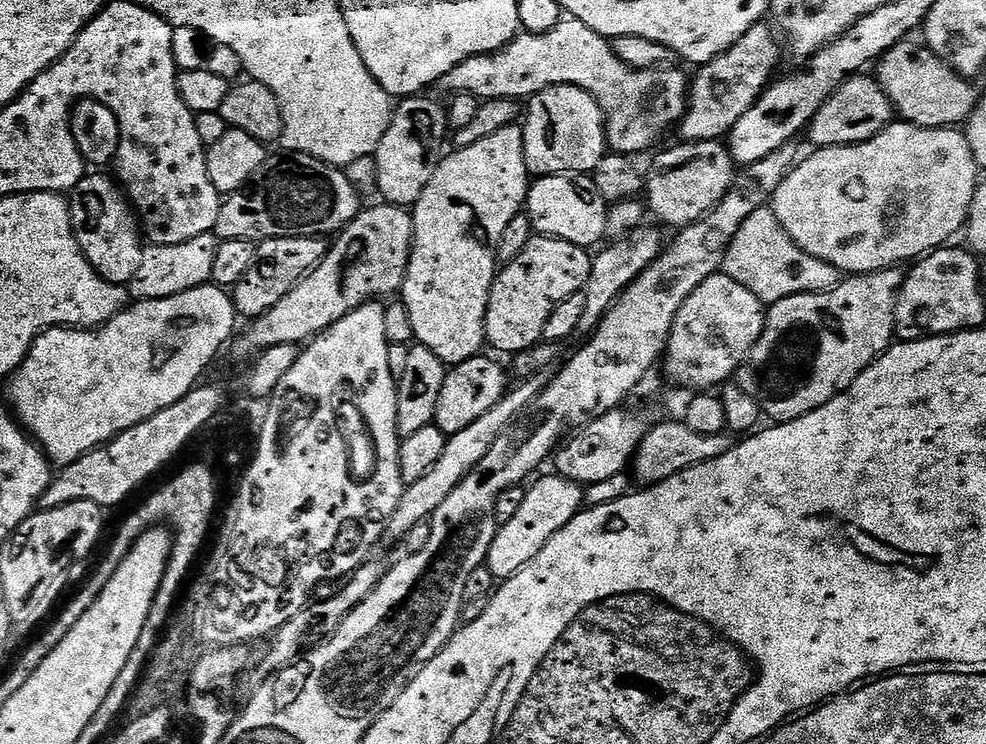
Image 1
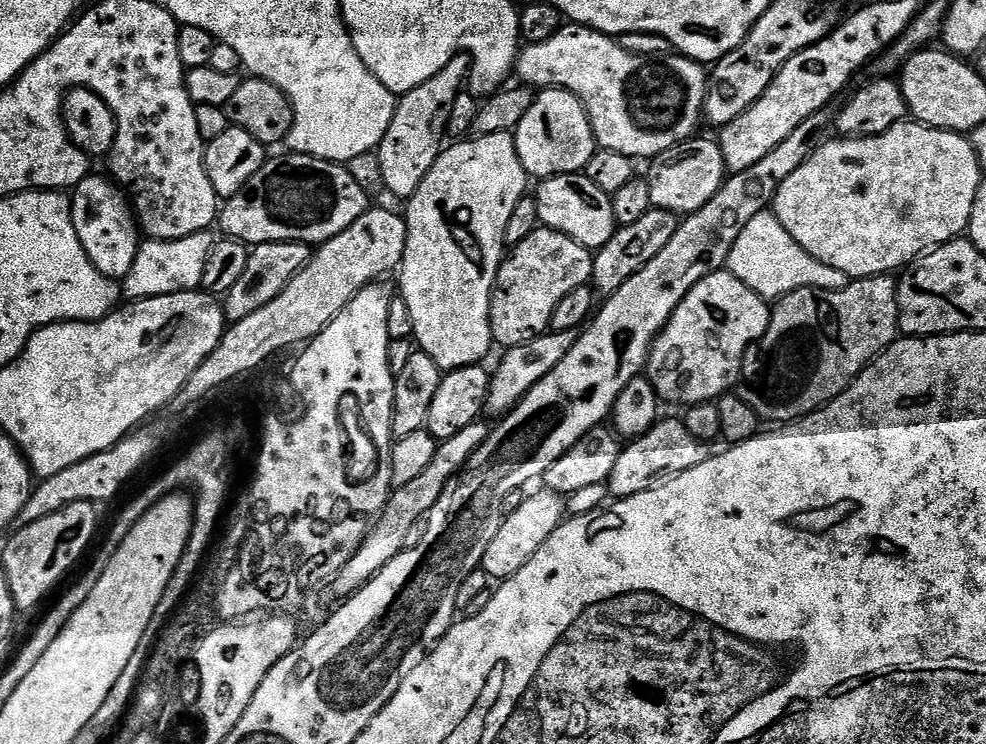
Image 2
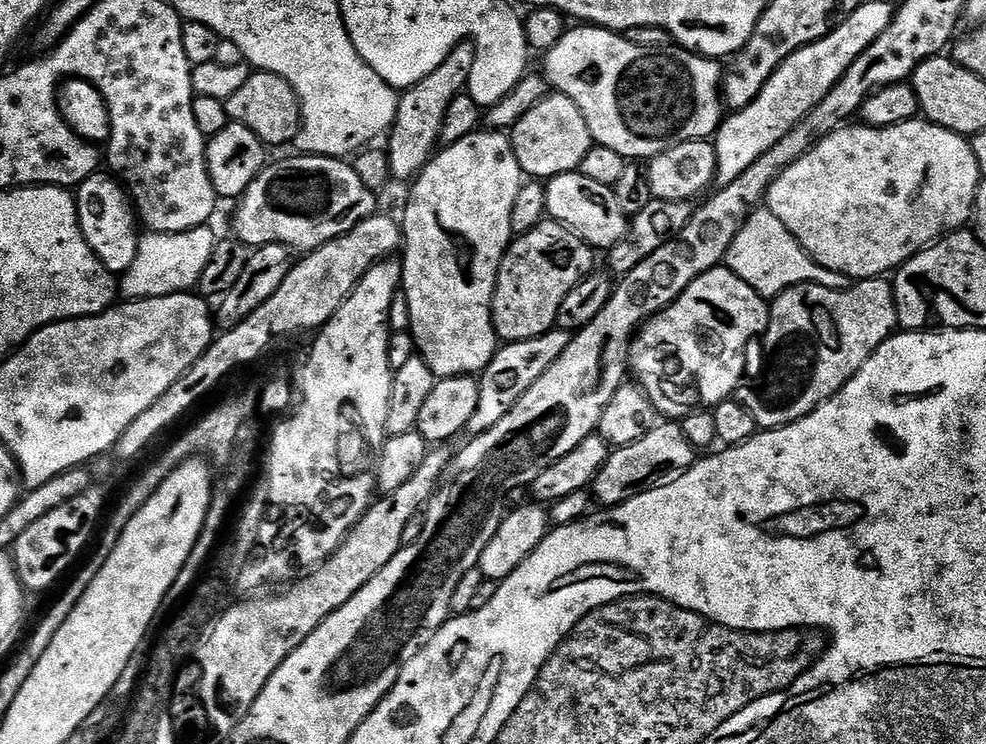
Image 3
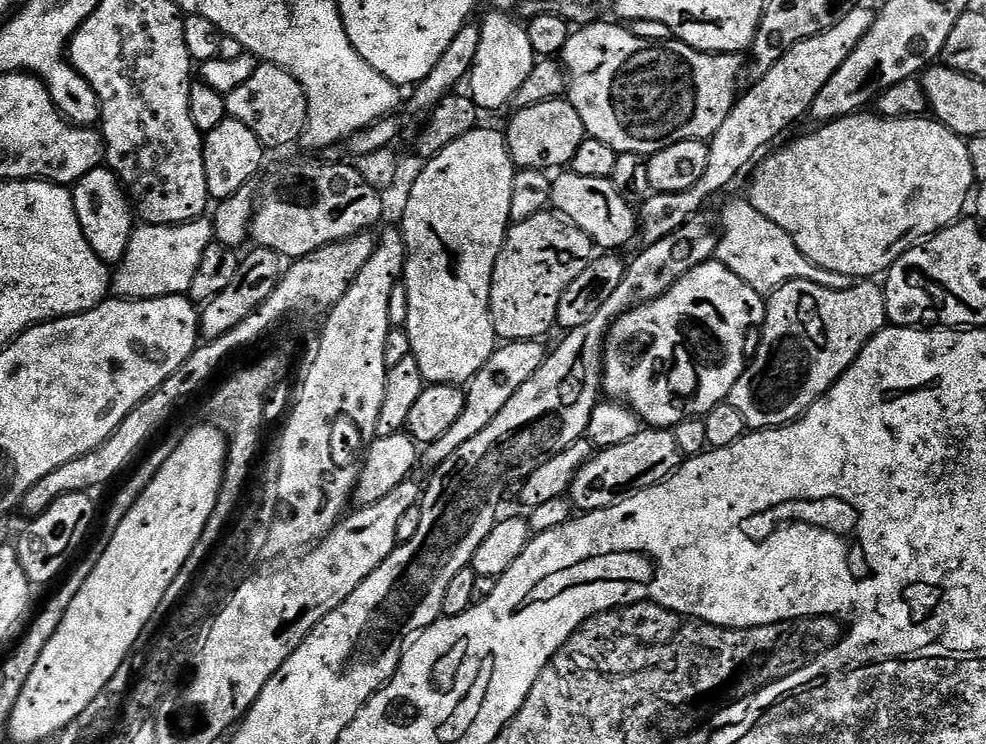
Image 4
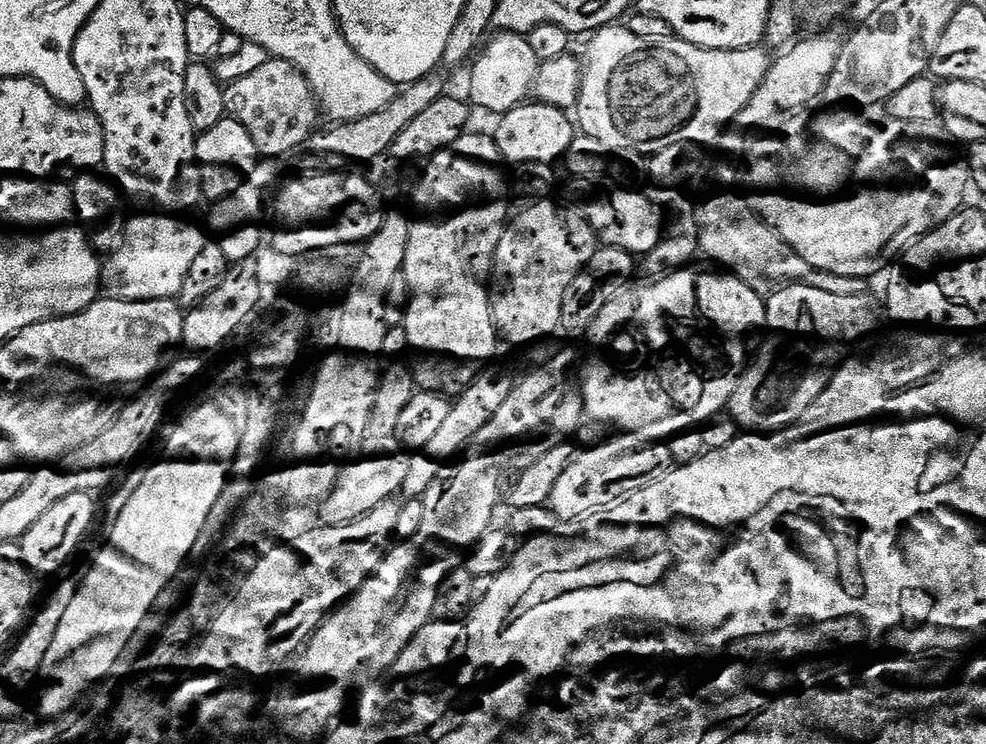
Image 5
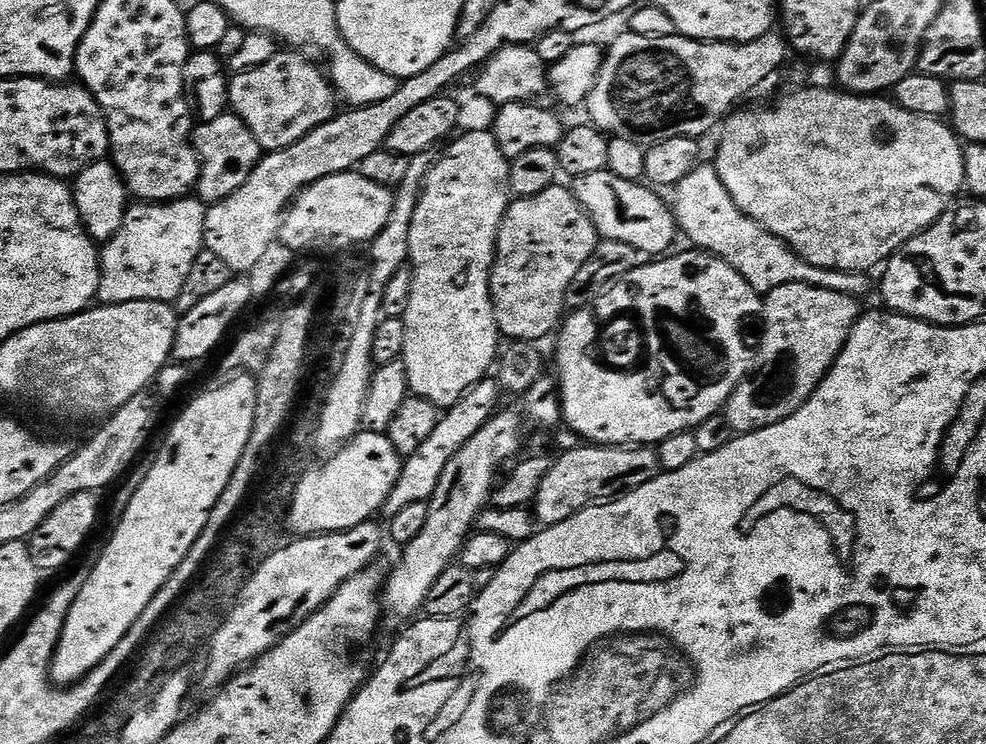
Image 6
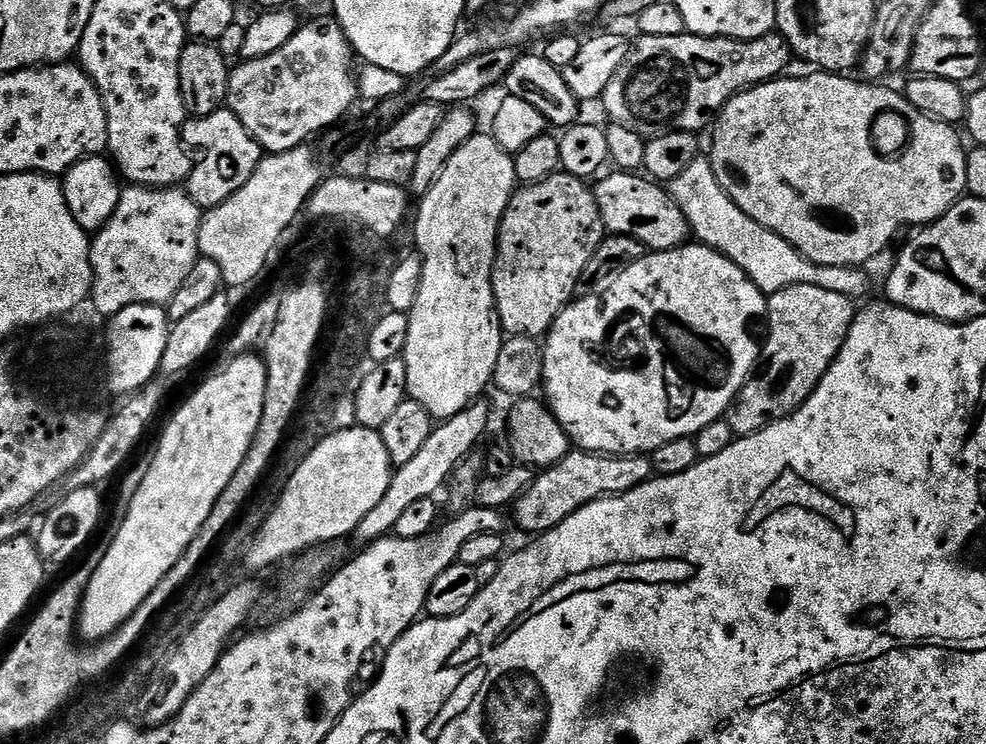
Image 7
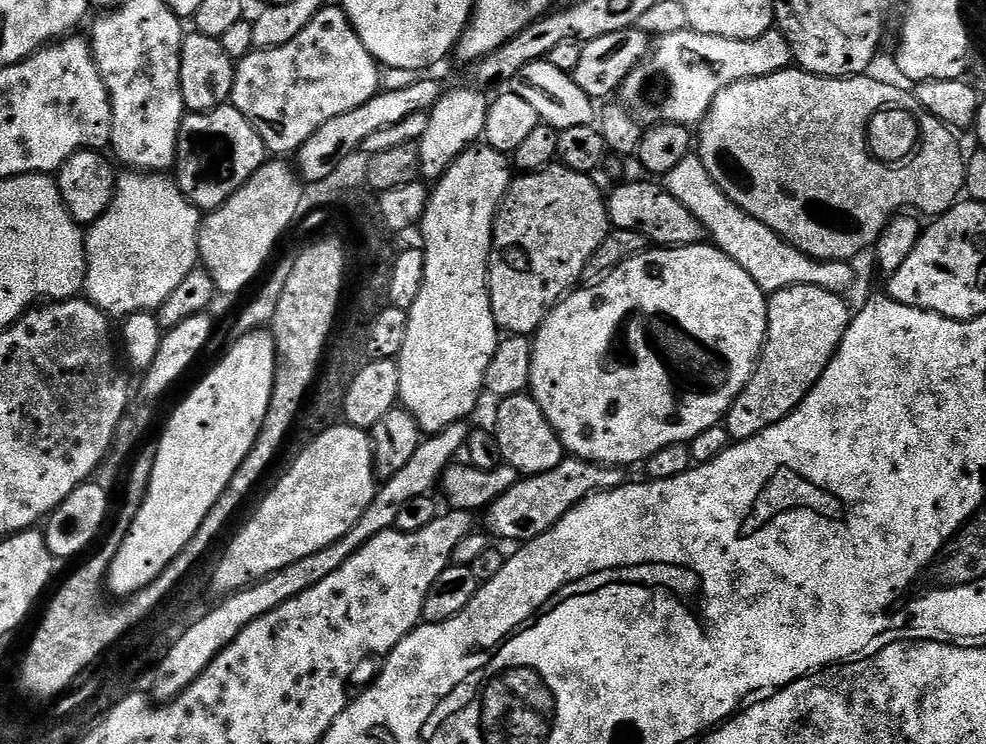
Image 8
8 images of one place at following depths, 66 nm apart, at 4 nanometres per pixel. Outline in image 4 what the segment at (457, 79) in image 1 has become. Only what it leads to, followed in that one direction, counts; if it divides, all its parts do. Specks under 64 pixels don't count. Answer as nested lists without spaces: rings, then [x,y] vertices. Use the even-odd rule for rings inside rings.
[[[593,22],[569,35],[562,53],[566,73],[566,99],[578,110],[585,133],[598,142],[606,142],[616,153],[629,152],[645,158],[654,155],[674,142],[711,140],[718,126],[726,122],[738,99],[736,83],[744,72],[745,57],[727,52],[699,52],[675,38],[660,44],[638,38],[619,23]]]

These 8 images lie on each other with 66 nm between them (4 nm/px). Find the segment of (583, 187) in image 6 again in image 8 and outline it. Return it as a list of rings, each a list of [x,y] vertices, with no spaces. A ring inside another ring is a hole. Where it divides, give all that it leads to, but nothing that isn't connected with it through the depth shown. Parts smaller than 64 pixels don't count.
[[[620,184],[606,196],[608,219],[612,228],[634,230],[642,234],[653,245],[669,248],[685,248],[688,244],[698,244],[705,239],[702,222],[671,196],[663,186],[656,184]]]

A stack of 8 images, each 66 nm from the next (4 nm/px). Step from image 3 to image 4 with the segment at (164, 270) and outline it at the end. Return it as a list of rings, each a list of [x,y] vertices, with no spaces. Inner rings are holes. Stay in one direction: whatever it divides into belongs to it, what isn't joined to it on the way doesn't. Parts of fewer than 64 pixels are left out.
[[[208,218],[191,220],[188,224],[141,223],[133,227],[130,246],[111,277],[111,291],[126,300],[149,300],[159,296],[187,294],[190,282],[194,282],[198,262],[202,262],[202,254],[206,254],[213,243],[214,229]]]

